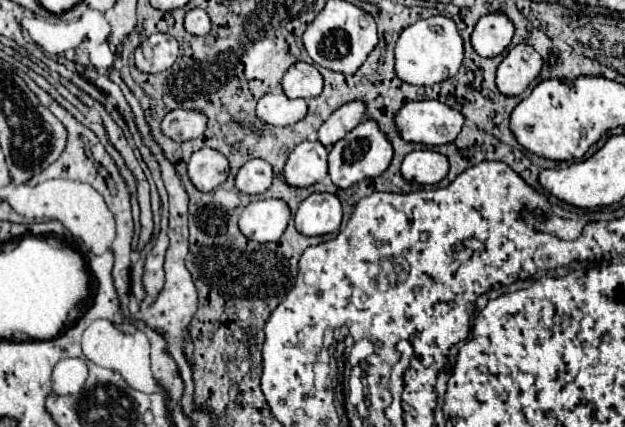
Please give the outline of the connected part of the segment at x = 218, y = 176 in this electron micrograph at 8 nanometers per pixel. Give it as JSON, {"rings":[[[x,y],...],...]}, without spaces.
{"rings":[[[210,147],[192,153],[188,161],[188,177],[200,191],[212,191],[222,185],[228,177],[228,171],[228,159],[220,151]]]}

